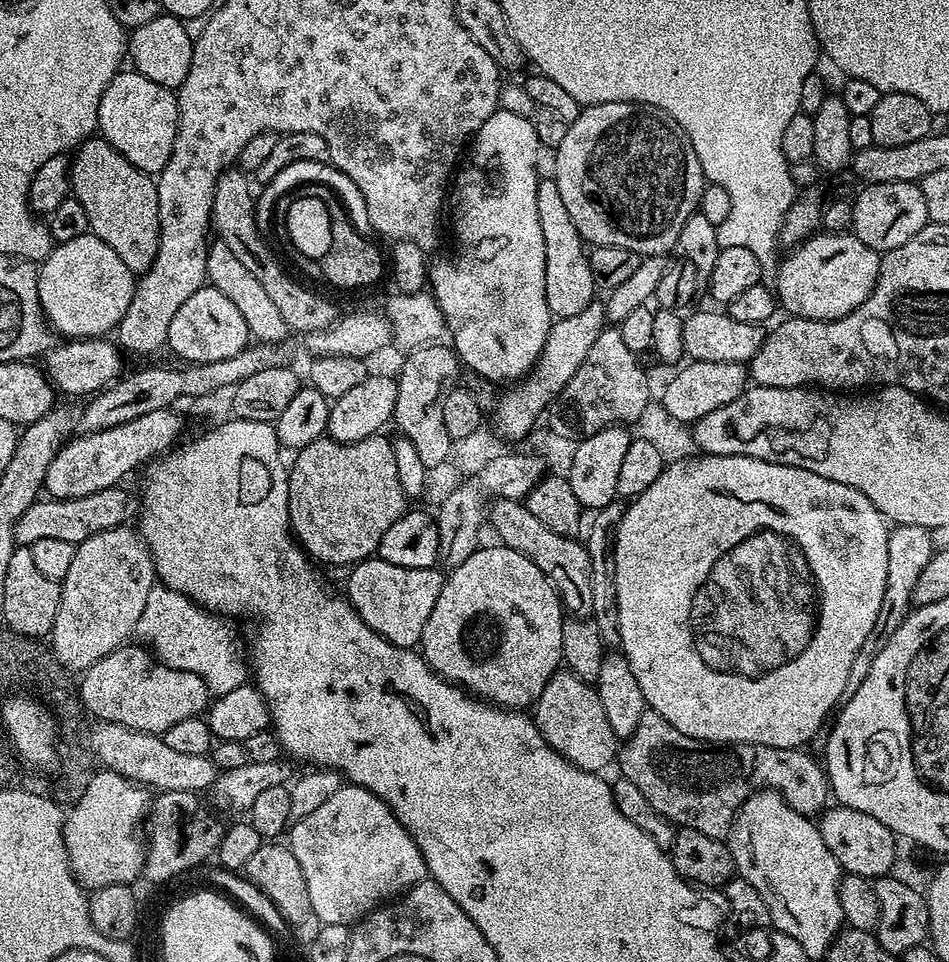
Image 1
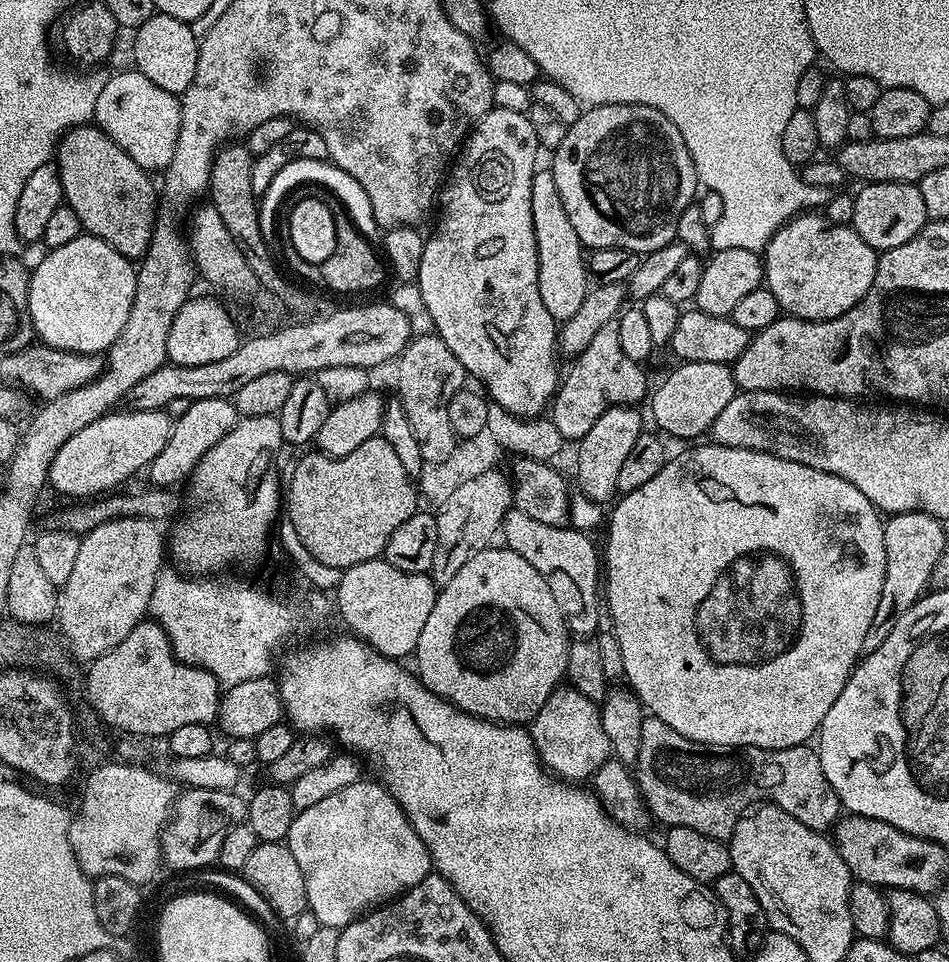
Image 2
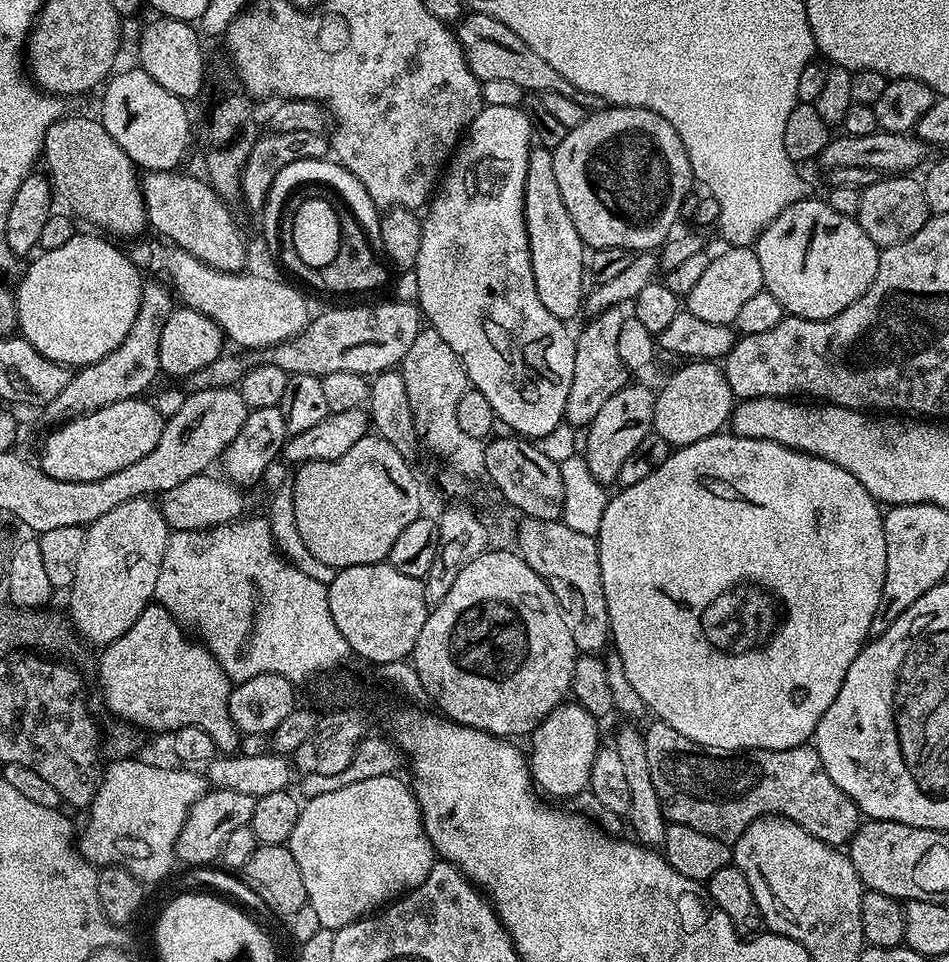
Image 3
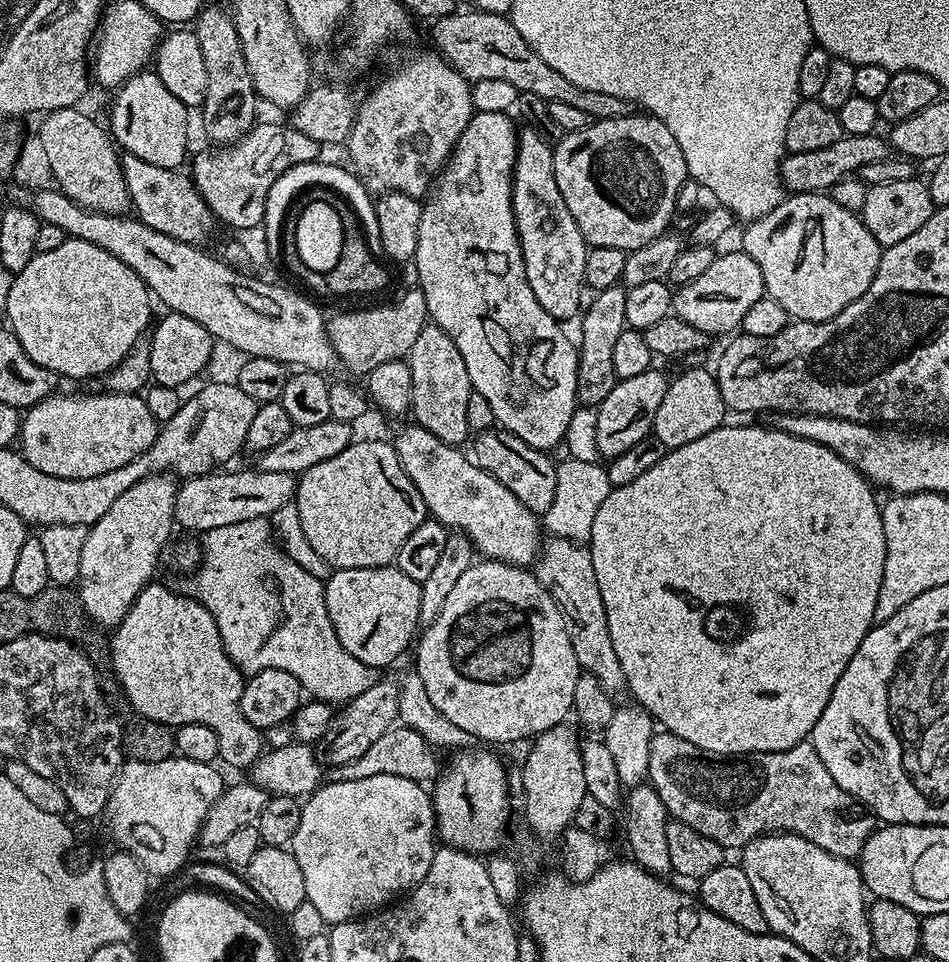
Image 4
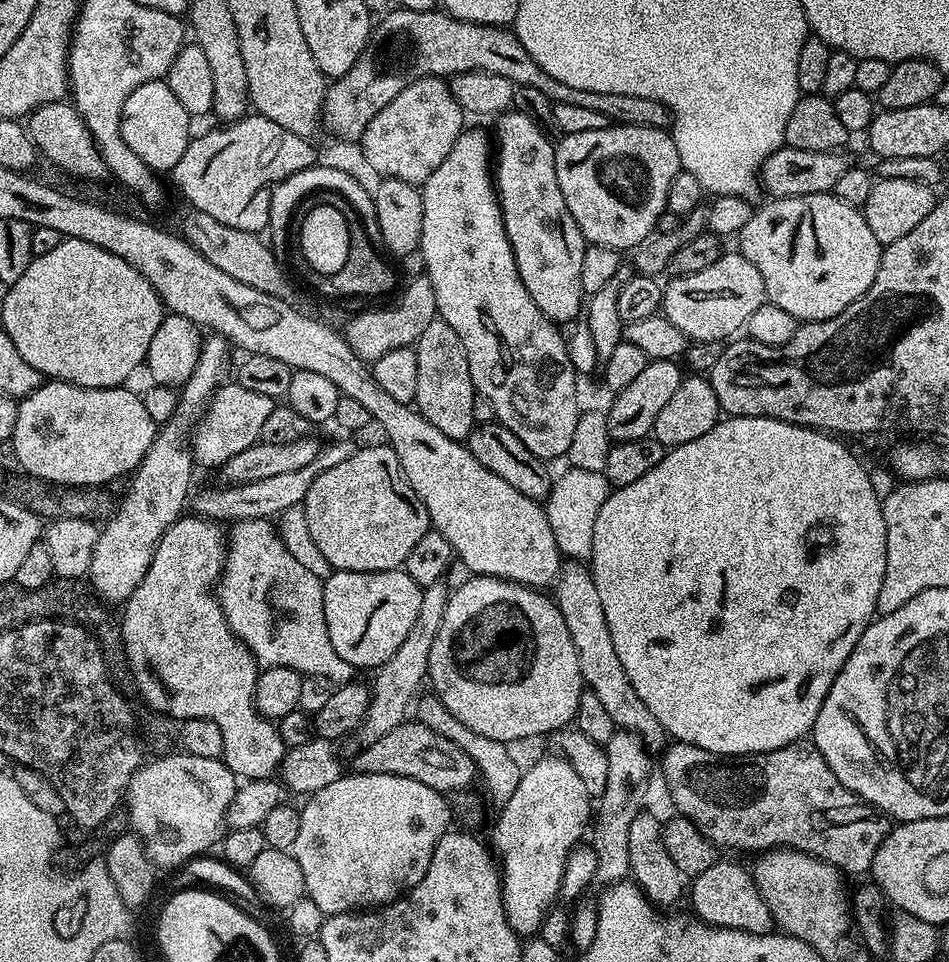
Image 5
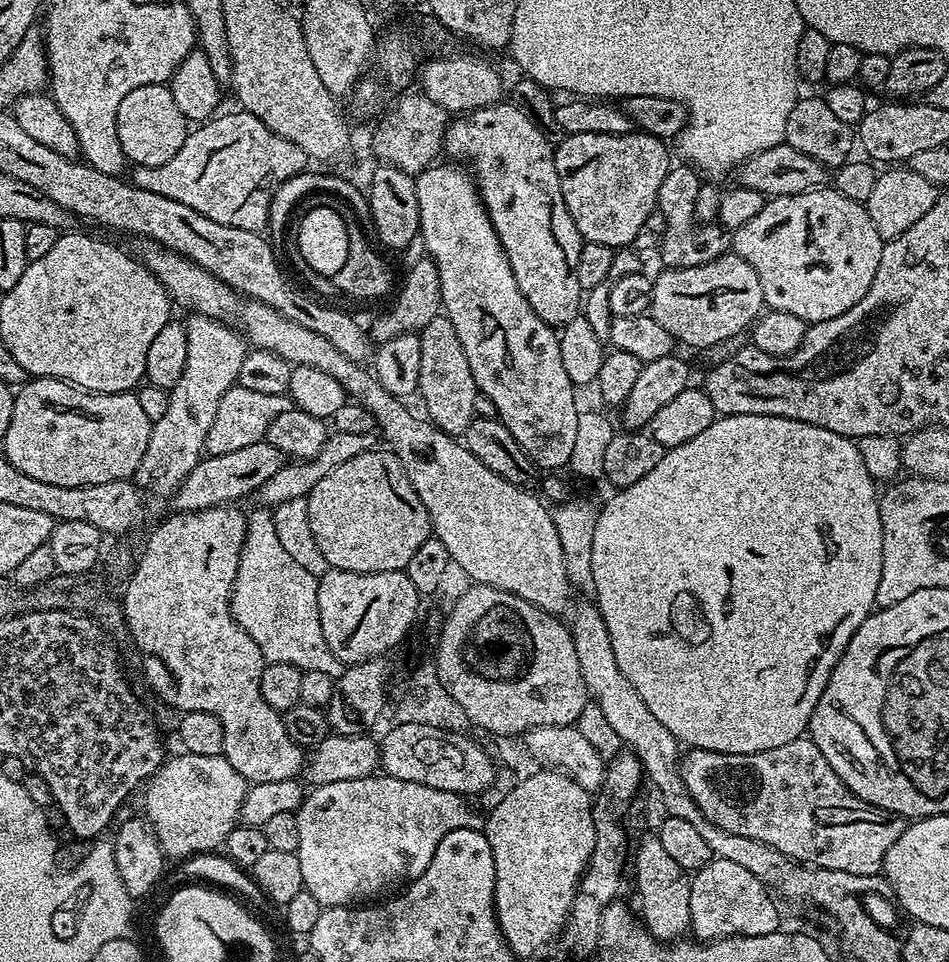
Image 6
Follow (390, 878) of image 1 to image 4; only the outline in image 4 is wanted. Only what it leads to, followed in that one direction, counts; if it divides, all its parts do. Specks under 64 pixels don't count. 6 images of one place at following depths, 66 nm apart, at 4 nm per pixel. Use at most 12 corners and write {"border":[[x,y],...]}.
{"border":[[419,780],[321,783],[290,850],[331,926],[426,878]]}

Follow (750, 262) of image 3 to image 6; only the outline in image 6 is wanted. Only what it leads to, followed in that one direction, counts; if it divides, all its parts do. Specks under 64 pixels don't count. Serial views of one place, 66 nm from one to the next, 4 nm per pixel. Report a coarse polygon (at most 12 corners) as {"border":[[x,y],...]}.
{"border":[[729,254],[652,281],[650,315],[677,345],[712,348],[765,307]]}

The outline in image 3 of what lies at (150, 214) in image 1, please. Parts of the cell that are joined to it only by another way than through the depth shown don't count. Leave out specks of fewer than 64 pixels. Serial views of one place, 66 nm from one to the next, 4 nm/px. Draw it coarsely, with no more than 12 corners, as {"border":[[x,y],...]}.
{"border":[[61,116],[42,160],[73,217],[149,227],[138,169],[99,119]]}

